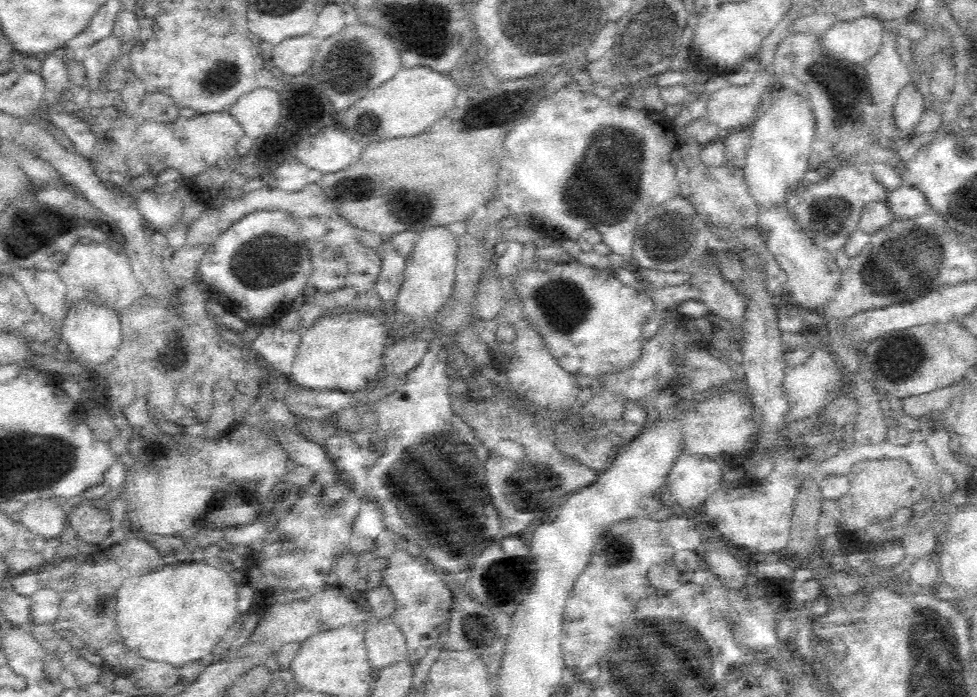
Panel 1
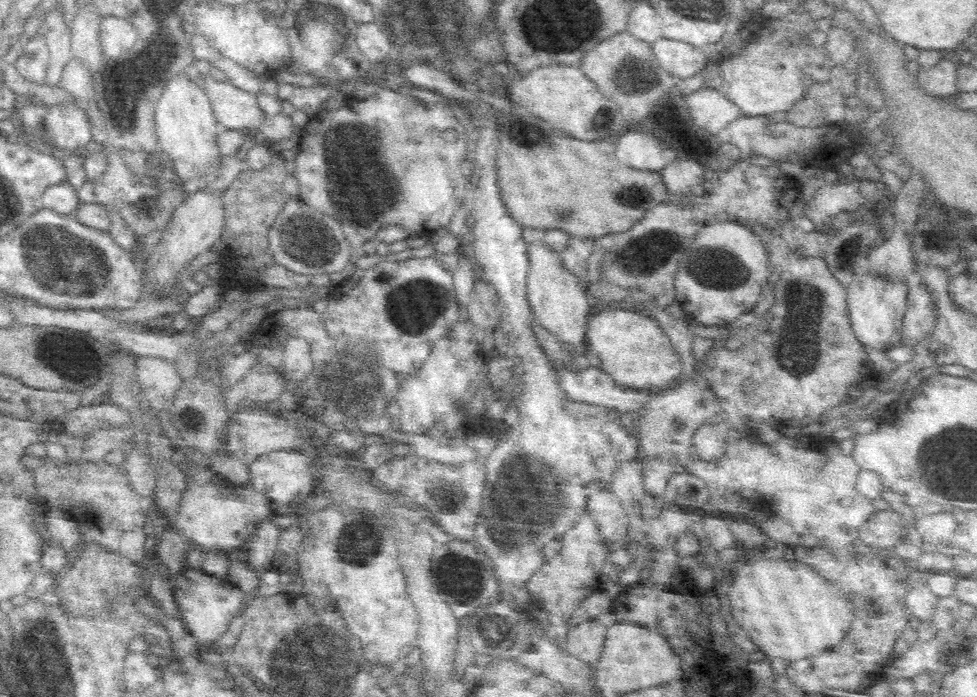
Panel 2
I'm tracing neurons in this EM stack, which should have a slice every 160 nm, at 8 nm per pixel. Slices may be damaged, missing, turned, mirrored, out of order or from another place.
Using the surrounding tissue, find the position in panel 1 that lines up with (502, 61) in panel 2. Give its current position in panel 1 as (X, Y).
(474, 61)

